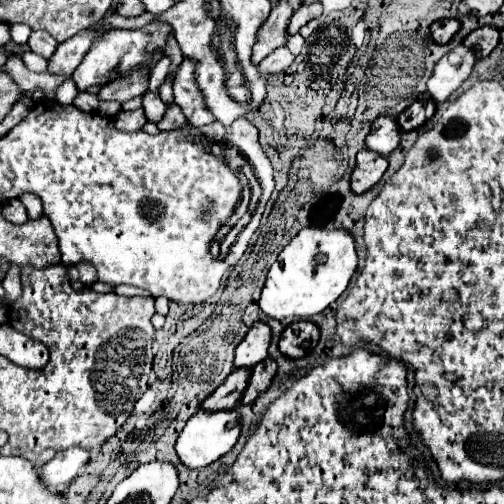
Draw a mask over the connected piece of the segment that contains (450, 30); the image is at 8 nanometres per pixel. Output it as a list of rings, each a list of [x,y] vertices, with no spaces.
[[[446,18],[446,20],[438,20],[430,26],[432,30],[432,38],[438,42],[438,44],[446,44],[452,40],[452,36],[460,30],[460,20],[456,18]]]

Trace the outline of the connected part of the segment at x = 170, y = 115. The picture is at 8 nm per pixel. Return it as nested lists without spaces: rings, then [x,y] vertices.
[[[174,104],[174,106],[168,106],[166,116],[164,116],[162,122],[160,122],[160,130],[176,130],[176,128],[182,128],[184,122],[186,122],[186,120],[184,120],[182,110]]]

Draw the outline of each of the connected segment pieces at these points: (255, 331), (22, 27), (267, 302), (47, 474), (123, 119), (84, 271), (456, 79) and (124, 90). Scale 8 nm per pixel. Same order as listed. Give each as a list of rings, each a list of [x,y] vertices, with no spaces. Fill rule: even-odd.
[[[262,320],[254,322],[254,326],[248,330],[246,338],[236,348],[234,366],[236,368],[252,368],[252,366],[256,366],[260,360],[264,360],[268,356],[270,340],[272,340],[270,326],[266,322],[262,322]]]
[[[10,24],[10,36],[12,36],[12,40],[16,44],[26,44],[26,40],[28,40],[28,36],[30,36],[30,26],[26,26],[26,24]]]
[[[308,226],[298,232],[290,244],[284,246],[278,260],[268,272],[262,290],[260,308],[272,318],[310,318],[328,308],[346,290],[350,278],[358,268],[358,254],[354,238],[344,228],[316,228]]]
[[[68,448],[64,452],[58,452],[48,464],[44,464],[42,480],[50,488],[56,490],[60,488],[60,492],[64,492],[86,462],[88,462],[88,450],[84,448]]]
[[[130,110],[130,112],[120,112],[118,116],[114,118],[116,126],[124,132],[134,132],[134,130],[142,130],[144,122],[146,122],[146,116],[144,116],[144,110]]]
[[[88,262],[68,268],[68,274],[70,274],[70,280],[80,280],[84,286],[92,286],[96,282],[96,268],[92,268],[92,264]]]
[[[458,46],[452,50],[452,54],[446,54],[434,68],[432,78],[428,80],[428,92],[432,98],[440,104],[450,98],[452,92],[456,92],[464,80],[470,76],[476,62],[476,54],[470,48]],[[454,56],[460,56],[460,64],[454,60]]]
[[[132,72],[132,76],[120,76],[114,82],[102,86],[98,92],[98,100],[116,100],[126,102],[136,96],[144,96],[148,90],[148,78],[142,76],[142,72]]]

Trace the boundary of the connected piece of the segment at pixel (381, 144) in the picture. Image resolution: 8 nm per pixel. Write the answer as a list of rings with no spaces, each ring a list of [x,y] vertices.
[[[378,116],[366,138],[366,146],[382,156],[388,156],[400,144],[400,126],[392,116]]]

